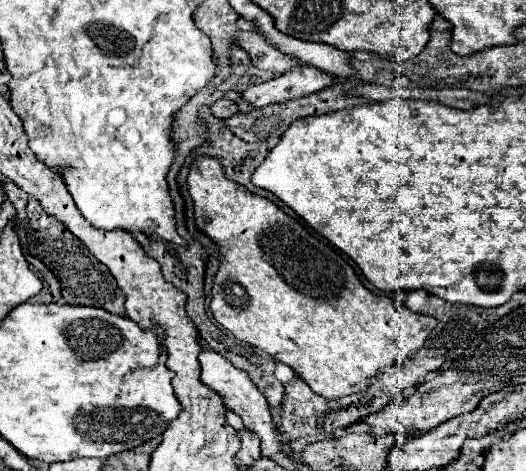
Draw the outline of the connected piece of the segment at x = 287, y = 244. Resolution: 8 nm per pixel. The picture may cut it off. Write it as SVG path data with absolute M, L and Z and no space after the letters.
M203 154L195 158L189 168L187 186L193 198L195 226L209 236L221 252L209 306L215 320L233 332L237 340L257 346L277 362L291 366L317 394L335 400L365 392L367 378L375 376L383 366L409 360L423 346L429 328L437 326L435 318L411 312L405 304L399 304L387 294L367 290L335 246L309 234L295 218L279 210L275 202L227 180L223 166L213 156Z

